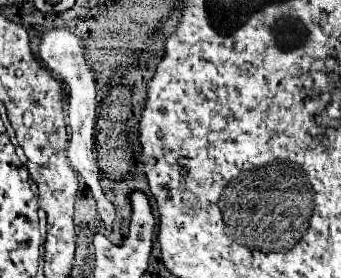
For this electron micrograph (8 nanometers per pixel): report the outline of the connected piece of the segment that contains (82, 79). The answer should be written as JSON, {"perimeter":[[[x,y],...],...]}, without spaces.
{"perimeter":[[[48,29],[44,35],[42,35],[42,41],[40,41],[40,61],[44,67],[48,67],[52,73],[60,75],[64,79],[64,83],[68,85],[70,89],[70,99],[68,99],[68,119],[70,119],[70,129],[78,127],[78,125],[90,125],[90,123],[80,123],[78,117],[92,117],[92,115],[86,115],[86,113],[96,113],[96,111],[86,111],[86,105],[84,103],[94,103],[96,99],[96,93],[94,93],[94,77],[92,77],[92,71],[86,63],[86,57],[84,57],[84,49],[80,45],[80,39],[68,31],[68,29]]]}

